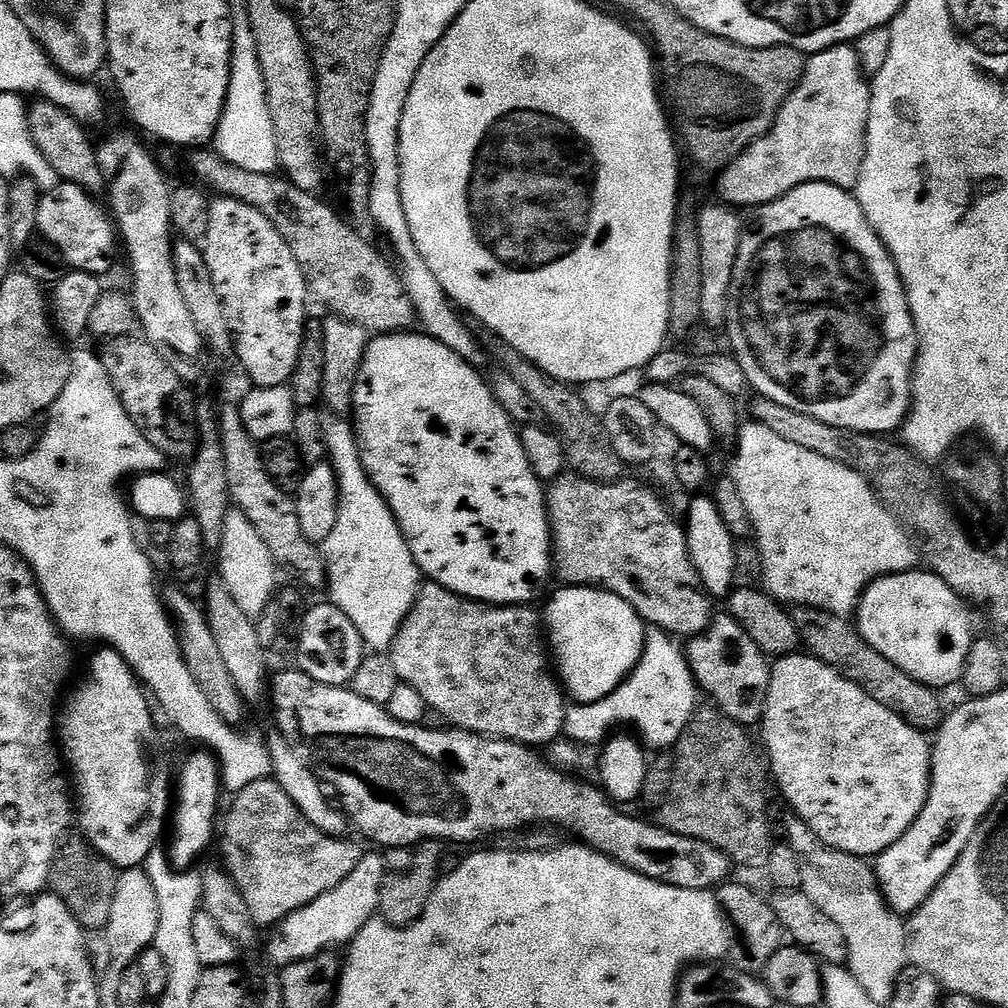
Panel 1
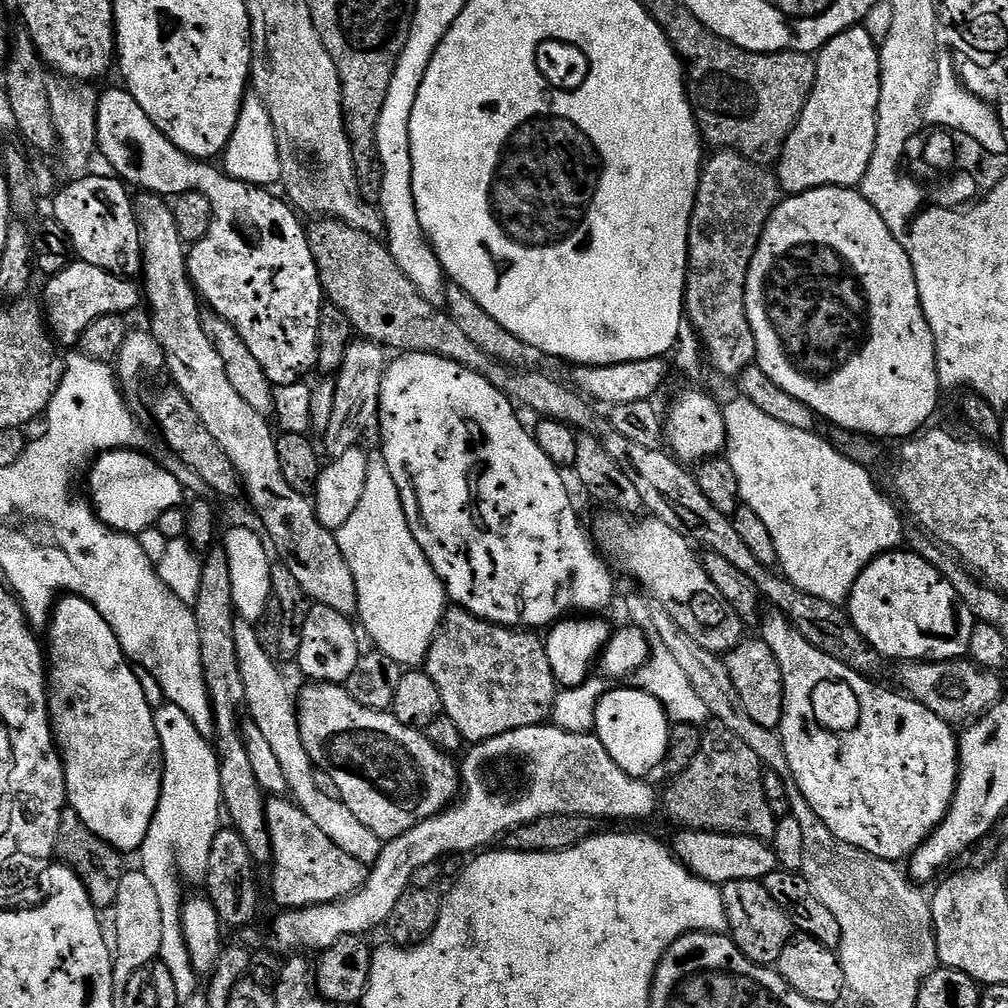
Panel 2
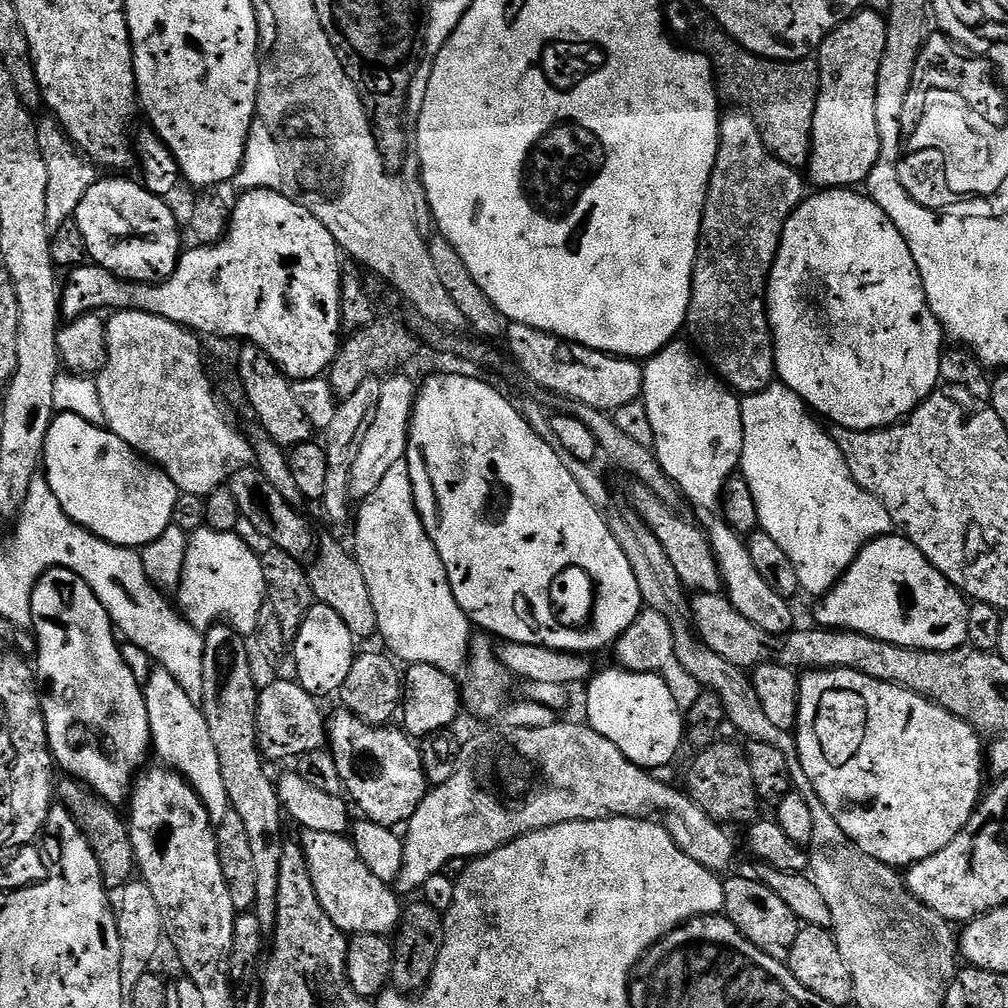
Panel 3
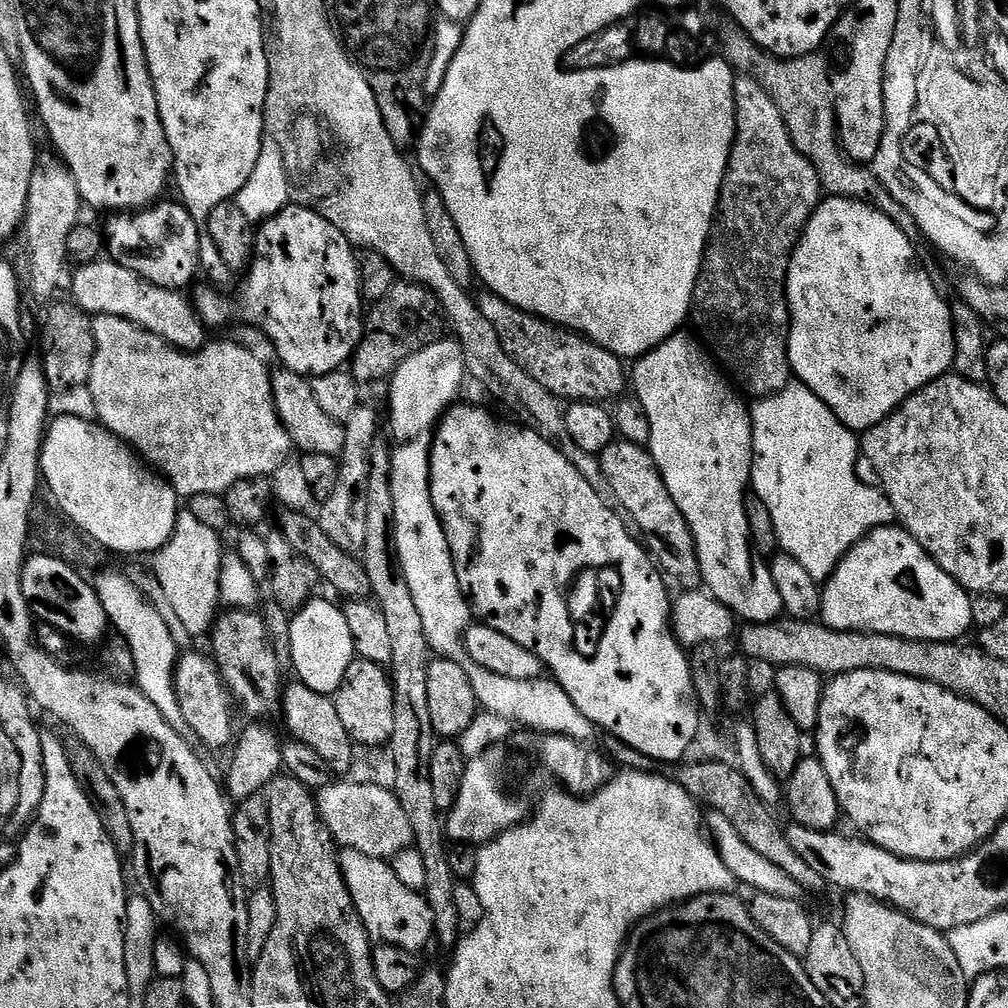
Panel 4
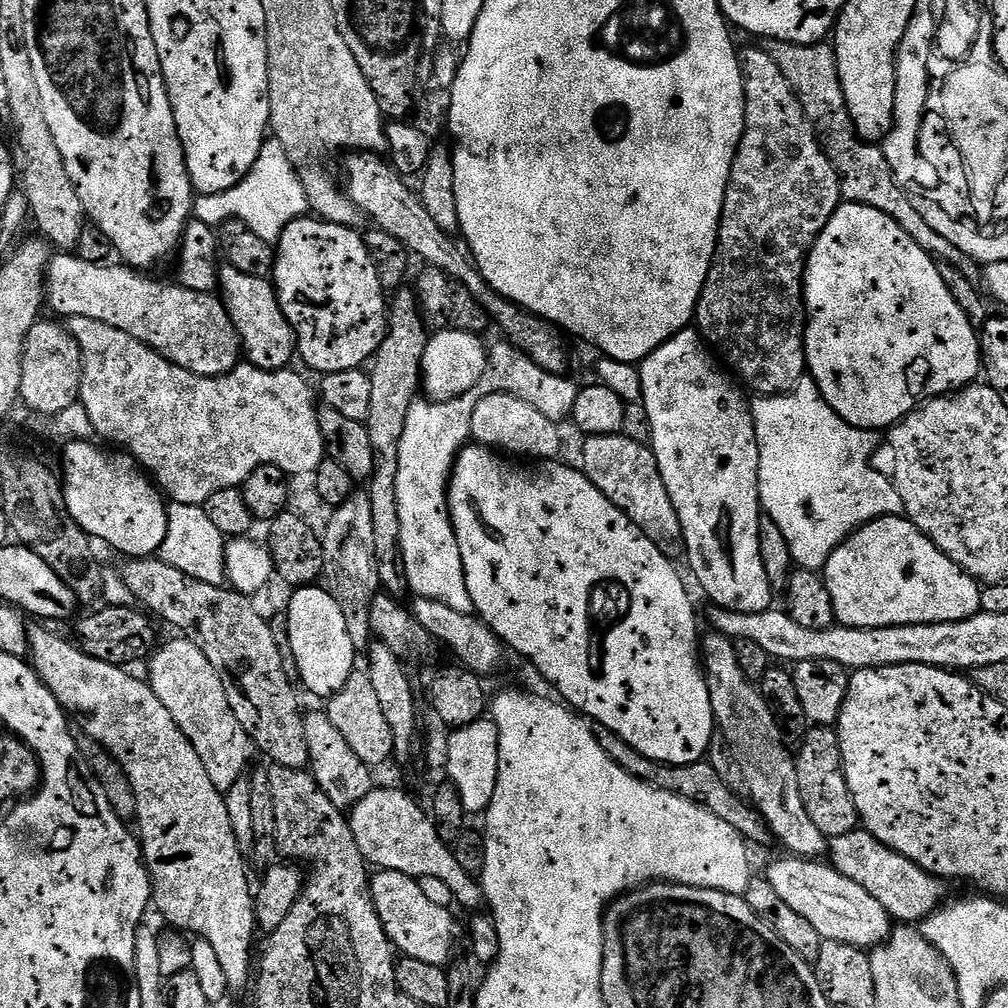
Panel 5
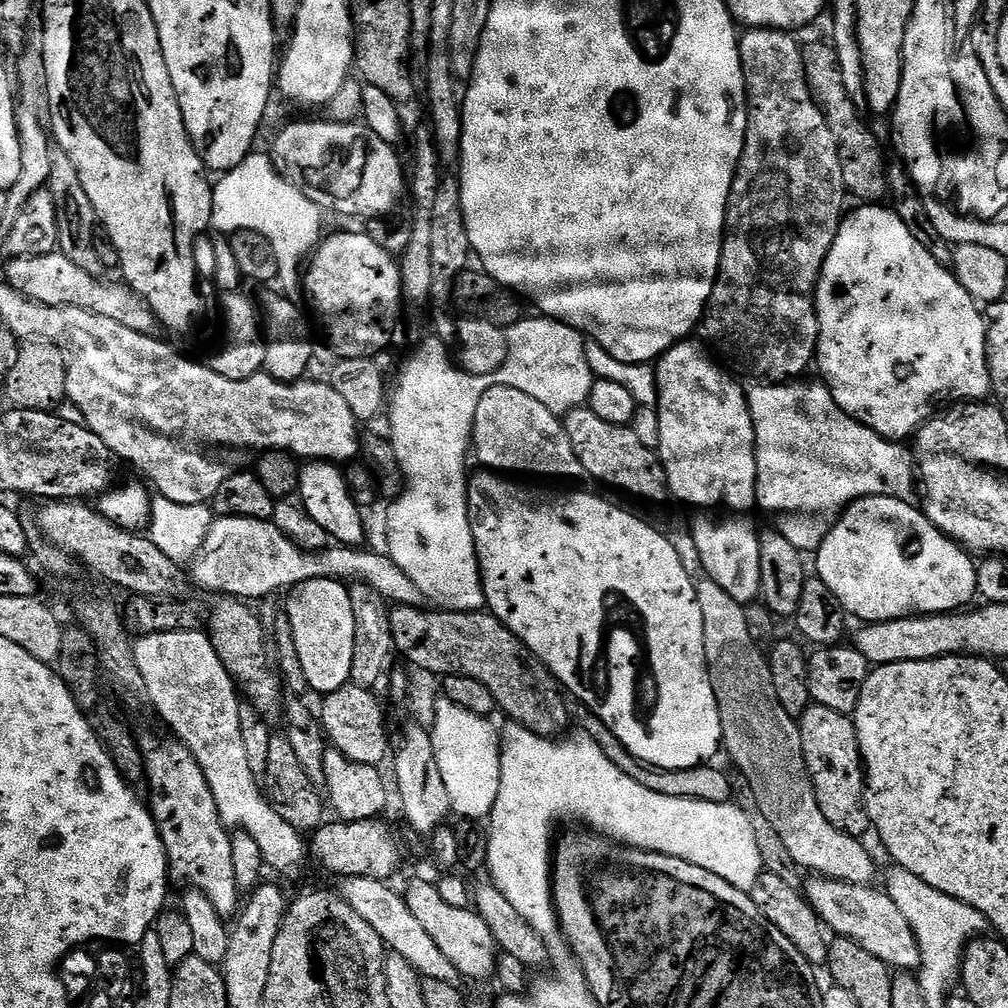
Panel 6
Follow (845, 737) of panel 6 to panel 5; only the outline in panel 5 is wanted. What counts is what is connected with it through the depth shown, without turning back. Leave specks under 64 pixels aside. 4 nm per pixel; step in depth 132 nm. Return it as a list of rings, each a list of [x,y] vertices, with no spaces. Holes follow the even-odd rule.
[[[809,727],[799,744],[800,752],[798,748],[795,753],[796,769],[802,800],[806,802],[806,812],[810,814],[810,818],[814,818],[814,824],[822,830],[826,838],[852,832],[860,824],[860,815],[854,806],[850,786],[846,786],[840,739],[836,737],[835,727]]]

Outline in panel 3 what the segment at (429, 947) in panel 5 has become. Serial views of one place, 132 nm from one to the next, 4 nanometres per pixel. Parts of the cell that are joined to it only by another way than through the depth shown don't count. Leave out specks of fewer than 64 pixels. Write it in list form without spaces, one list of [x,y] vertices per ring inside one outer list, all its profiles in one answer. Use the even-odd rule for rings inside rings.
[[[305,831],[303,835],[302,847],[314,888],[334,926],[352,936],[374,934],[391,937],[399,928],[402,915],[401,897],[394,891],[393,885],[382,882],[382,878],[366,867],[366,862],[358,858],[358,850],[347,835],[310,831]]]

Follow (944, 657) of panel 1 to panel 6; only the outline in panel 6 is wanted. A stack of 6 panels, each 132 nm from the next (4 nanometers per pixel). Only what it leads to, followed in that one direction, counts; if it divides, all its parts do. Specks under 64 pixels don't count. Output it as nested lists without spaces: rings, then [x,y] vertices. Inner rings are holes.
[[[867,496],[861,500],[854,500],[845,508],[836,521],[835,526],[826,534],[826,538],[816,549],[814,553],[816,559],[815,575],[822,582],[826,582],[826,586],[830,586],[830,590],[834,590],[834,594],[838,598],[838,602],[842,602],[842,606],[848,611],[849,617],[860,619],[864,624],[881,624],[882,622],[890,622],[891,620],[907,620],[910,616],[938,616],[941,614],[956,614],[961,610],[967,609],[972,599],[977,599],[976,590],[976,569],[977,561],[969,553],[965,552],[959,544],[955,544],[942,530],[938,530],[938,526],[934,526],[930,522],[930,518],[924,515],[923,511],[916,504],[907,504],[898,498],[890,498],[889,496]]]

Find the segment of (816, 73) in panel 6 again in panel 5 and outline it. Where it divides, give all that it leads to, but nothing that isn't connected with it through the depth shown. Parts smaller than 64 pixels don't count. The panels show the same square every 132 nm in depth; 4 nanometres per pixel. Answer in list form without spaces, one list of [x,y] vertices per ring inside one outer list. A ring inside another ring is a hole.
[[[764,40],[762,44],[764,52],[770,54],[790,82],[790,86],[796,91],[796,97],[802,102],[806,113],[820,138],[820,145],[830,158],[830,162],[836,167],[840,176],[840,194],[845,201],[854,204],[865,204],[874,210],[882,210],[882,214],[892,216],[922,250],[926,250],[929,256],[937,261],[952,263],[972,281],[979,281],[982,276],[982,268],[971,256],[967,256],[950,238],[942,238],[930,222],[918,210],[914,210],[912,201],[904,193],[903,188],[896,182],[896,174],[886,158],[883,147],[880,144],[870,144],[864,140],[852,125],[850,110],[846,106],[846,98],[842,94],[842,82],[838,78],[838,62],[836,50],[831,43],[818,44],[788,44],[785,40]]]

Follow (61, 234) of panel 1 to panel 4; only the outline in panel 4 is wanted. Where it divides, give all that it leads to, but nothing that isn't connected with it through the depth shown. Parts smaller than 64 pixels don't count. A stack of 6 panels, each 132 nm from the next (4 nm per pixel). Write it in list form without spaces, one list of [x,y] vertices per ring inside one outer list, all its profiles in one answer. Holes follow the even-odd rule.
[[[157,202],[147,208],[109,215],[107,217],[108,228],[106,227],[106,252],[117,264],[126,266],[126,270],[134,270],[141,278],[154,286],[184,290],[201,271],[198,226],[195,224],[194,217],[184,209],[183,204],[179,202],[164,203]]]

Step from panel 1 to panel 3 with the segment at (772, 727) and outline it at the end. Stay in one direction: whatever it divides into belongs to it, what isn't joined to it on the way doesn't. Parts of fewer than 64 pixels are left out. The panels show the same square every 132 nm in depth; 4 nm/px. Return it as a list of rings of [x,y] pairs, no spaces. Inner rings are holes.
[[[719,522],[711,529],[707,529],[706,535],[712,543],[712,549],[716,555],[716,561],[720,563],[720,579],[726,589],[728,601],[754,626],[766,630],[770,634],[783,637],[793,631],[792,607],[789,601],[783,600],[774,589],[758,574],[754,562],[750,559],[750,550],[747,543],[734,531],[728,527],[727,523]],[[825,668],[823,670],[808,670],[800,676],[800,702],[798,704],[798,722],[794,729],[796,749],[802,762],[802,770],[806,770],[806,778],[814,786],[818,798],[834,814],[834,822],[842,826],[842,830],[870,858],[878,858],[878,862],[889,864],[897,870],[922,862],[922,858],[930,858],[938,854],[968,825],[968,820],[976,811],[984,788],[984,772],[986,773],[986,744],[981,733],[971,728],[962,718],[950,714],[942,706],[938,706],[925,696],[914,694],[910,690],[900,688],[897,684],[878,682],[861,672],[849,668]]]

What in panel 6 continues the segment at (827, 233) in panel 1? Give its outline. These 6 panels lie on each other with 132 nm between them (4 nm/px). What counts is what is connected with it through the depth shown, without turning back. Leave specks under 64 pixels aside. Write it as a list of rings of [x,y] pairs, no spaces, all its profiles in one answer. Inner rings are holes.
[[[868,202],[863,206],[856,207],[860,208],[854,209],[853,212],[851,209],[851,211],[845,215],[844,219],[840,221],[840,229],[834,238],[834,246],[830,246],[830,254],[826,258],[826,262],[820,271],[820,280],[816,283],[816,313],[818,314],[818,322],[820,323],[820,337],[816,343],[816,359],[814,364],[817,369],[820,367],[820,372],[824,375],[821,376],[823,383],[828,385],[828,389],[834,398],[834,402],[838,402],[838,406],[842,406],[842,410],[846,414],[850,414],[858,422],[862,422],[865,426],[867,426],[867,428],[877,432],[882,438],[886,438],[887,440],[895,440],[897,442],[904,442],[907,441],[907,436],[908,439],[915,437],[916,431],[920,429],[921,424],[925,423],[925,421],[929,418],[937,415],[936,407],[938,407],[939,404],[952,404],[955,400],[976,400],[972,402],[980,402],[983,401],[980,399],[982,399],[984,395],[989,395],[989,393],[992,392],[992,379],[990,378],[990,370],[988,369],[988,355],[986,354],[988,325],[986,323],[986,316],[982,311],[981,305],[960,285],[958,278],[956,277],[956,273],[953,272],[951,268],[943,268],[934,260],[933,255],[931,255],[929,251],[927,251],[925,247],[914,238],[914,235],[910,234],[909,227],[906,226],[906,223],[902,222],[902,218],[900,218],[891,207],[887,206],[887,208],[880,208],[884,206],[881,206],[876,202]]]

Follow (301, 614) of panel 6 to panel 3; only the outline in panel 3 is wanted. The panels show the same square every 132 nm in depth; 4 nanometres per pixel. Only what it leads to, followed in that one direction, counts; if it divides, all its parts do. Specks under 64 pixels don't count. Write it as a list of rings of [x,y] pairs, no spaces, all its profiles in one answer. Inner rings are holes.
[[[315,603],[310,610],[310,614],[306,614],[306,622],[302,622],[302,630],[298,630],[298,638],[294,642],[294,652],[296,648],[296,673],[295,679],[311,696],[317,698],[325,698],[331,694],[339,693],[342,682],[346,682],[346,674],[350,674],[350,666],[352,661],[358,655],[358,648],[352,645],[354,640],[353,632],[348,629],[346,622],[342,622],[342,618],[338,618],[338,614],[334,614],[334,610],[330,610],[330,606],[322,603]]]

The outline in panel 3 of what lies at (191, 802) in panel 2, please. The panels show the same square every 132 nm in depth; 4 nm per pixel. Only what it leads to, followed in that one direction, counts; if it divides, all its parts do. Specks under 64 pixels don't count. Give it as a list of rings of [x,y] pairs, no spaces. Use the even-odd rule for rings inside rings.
[[[156,670],[148,684],[146,680],[143,690],[155,755],[157,752],[167,767],[179,772],[191,784],[200,801],[206,806],[212,821],[218,822],[226,818],[230,811],[226,785],[222,782],[222,770],[218,766],[214,742],[210,742],[210,726],[206,726],[203,707],[190,702],[186,690],[182,690],[176,679],[163,670]]]

